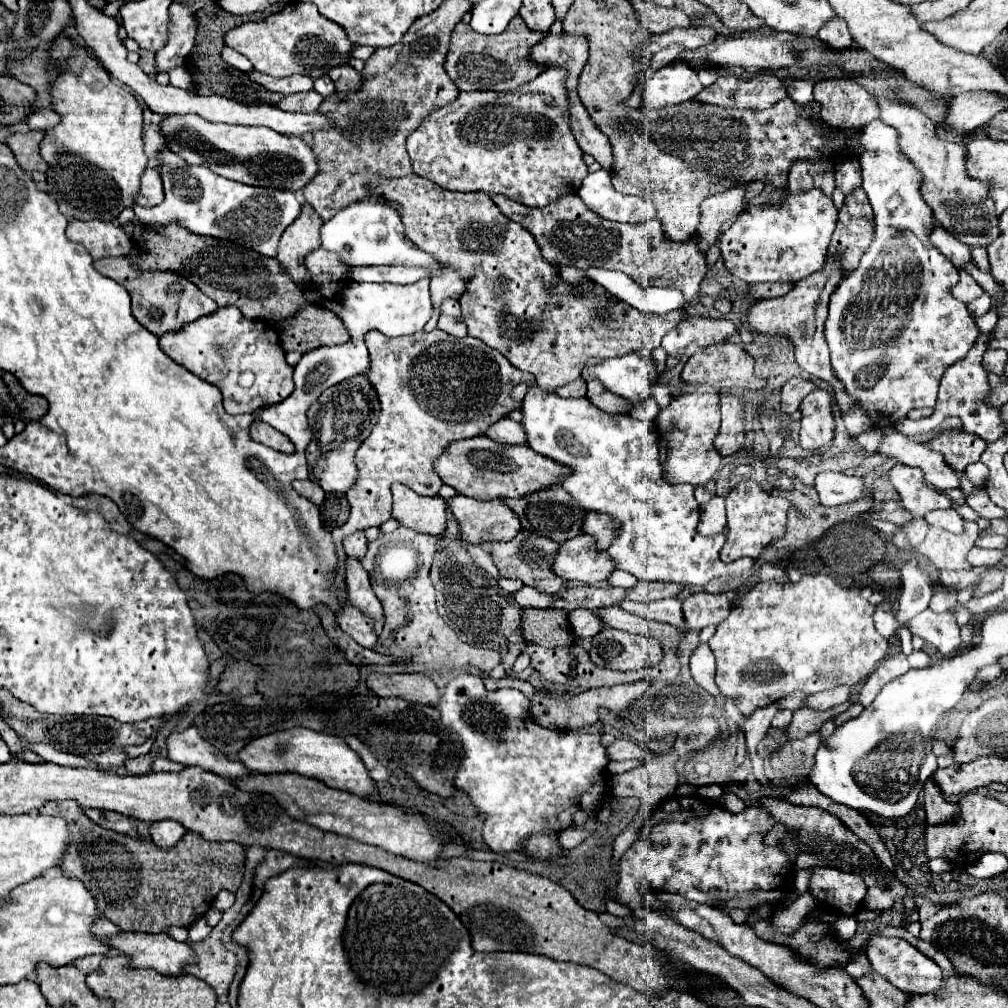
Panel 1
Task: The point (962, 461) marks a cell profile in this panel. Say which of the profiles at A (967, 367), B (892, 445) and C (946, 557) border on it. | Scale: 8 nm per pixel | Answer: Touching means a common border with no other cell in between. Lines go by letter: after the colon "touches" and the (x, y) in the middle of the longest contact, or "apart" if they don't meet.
A: touches (976, 434)
B: touches (940, 452)
C: apart

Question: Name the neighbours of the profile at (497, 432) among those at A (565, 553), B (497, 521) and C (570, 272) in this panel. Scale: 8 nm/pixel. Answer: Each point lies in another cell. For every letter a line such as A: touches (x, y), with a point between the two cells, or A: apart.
A: apart
B: apart
C: apart

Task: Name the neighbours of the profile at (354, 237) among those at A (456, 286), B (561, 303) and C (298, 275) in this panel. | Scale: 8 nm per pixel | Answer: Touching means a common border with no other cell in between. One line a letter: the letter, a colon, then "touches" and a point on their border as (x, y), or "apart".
A: touches (437, 274)
B: touches (416, 245)
C: touches (320, 234)

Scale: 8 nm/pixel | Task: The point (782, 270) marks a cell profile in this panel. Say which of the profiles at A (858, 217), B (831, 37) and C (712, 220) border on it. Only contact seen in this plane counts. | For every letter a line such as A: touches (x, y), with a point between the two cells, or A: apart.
A: touches (831, 235)
B: apart
C: touches (730, 222)

